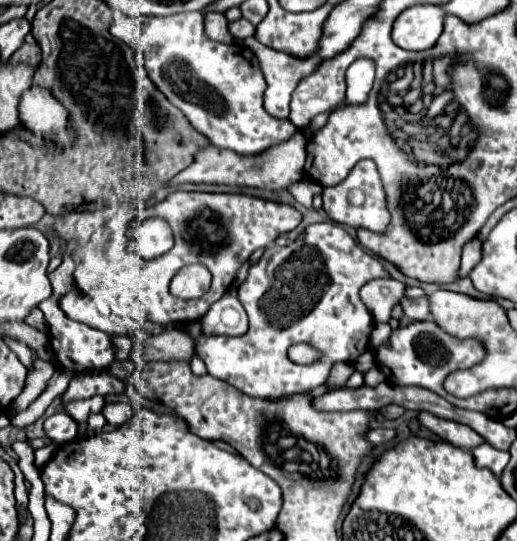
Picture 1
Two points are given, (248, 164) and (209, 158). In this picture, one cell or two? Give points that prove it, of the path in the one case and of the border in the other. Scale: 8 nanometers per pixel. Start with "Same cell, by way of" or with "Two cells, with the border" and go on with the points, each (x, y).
Same cell, by way of (229, 160)

